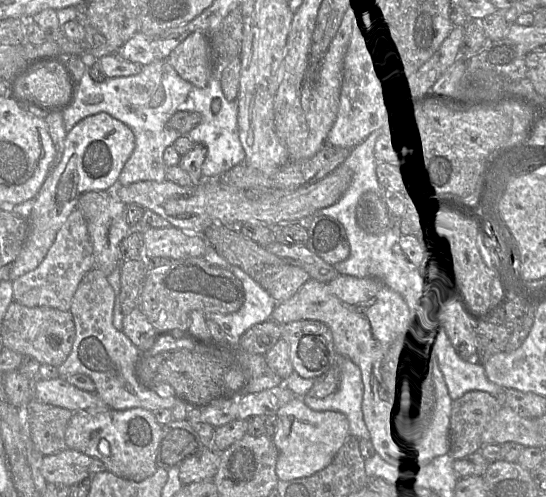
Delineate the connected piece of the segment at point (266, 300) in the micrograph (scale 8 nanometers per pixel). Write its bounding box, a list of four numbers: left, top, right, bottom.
[204,244,277,344]

